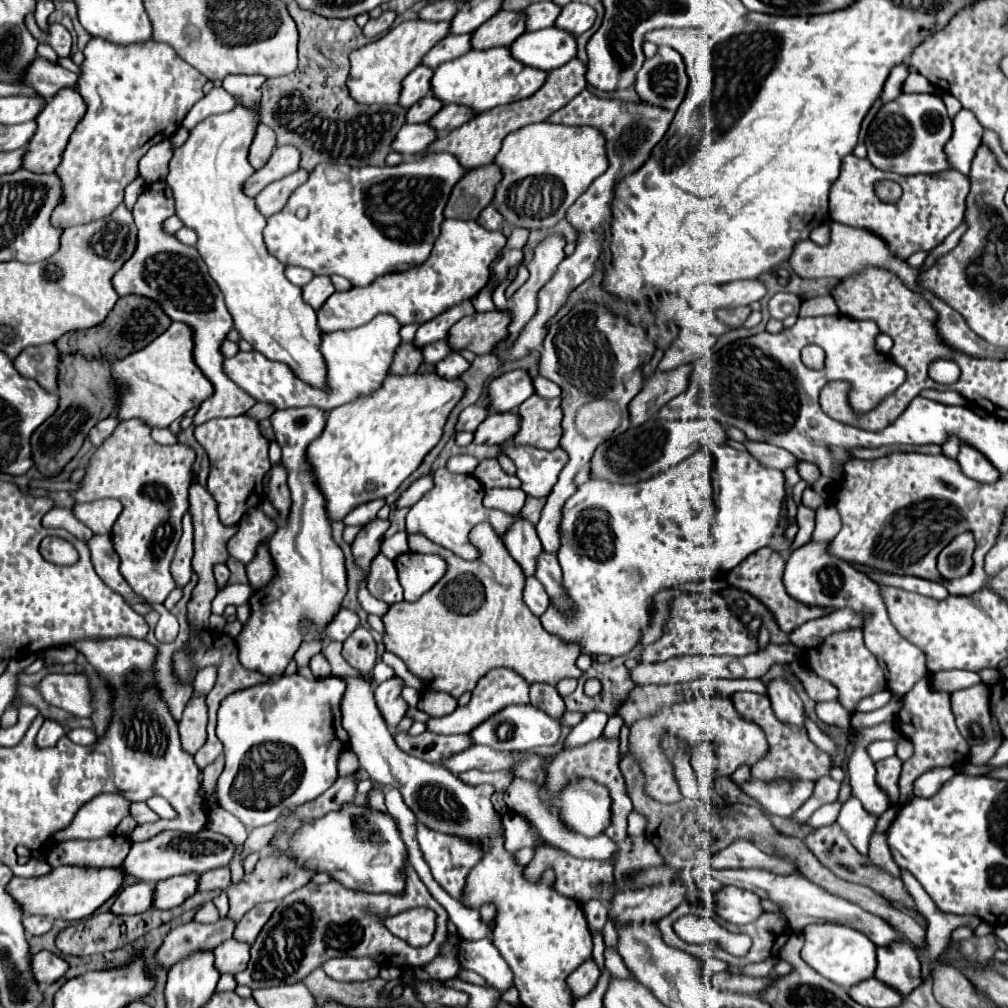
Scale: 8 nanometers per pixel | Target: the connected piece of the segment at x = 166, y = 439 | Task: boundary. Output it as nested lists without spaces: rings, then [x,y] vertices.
[[[158,427],[152,429],[152,437],[154,437],[154,441],[158,441],[158,443],[162,443],[162,445],[172,445],[172,443],[178,443],[178,437],[176,437],[176,433],[174,431],[170,431],[168,427]]]

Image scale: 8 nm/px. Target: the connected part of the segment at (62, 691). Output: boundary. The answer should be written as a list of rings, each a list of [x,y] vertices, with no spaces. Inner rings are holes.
[[[52,673],[40,683],[44,699],[76,717],[92,717],[92,691],[86,673]]]

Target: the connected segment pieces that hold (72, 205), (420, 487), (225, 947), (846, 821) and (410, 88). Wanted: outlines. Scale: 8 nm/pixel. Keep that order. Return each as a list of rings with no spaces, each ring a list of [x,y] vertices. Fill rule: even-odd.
[[[92,37],[84,47],[84,63],[80,65],[78,77],[78,93],[84,97],[88,113],[82,119],[82,125],[74,131],[74,137],[70,137],[62,165],[56,169],[66,185],[66,201],[62,201],[62,205],[54,211],[54,225],[62,225],[62,229],[66,229],[110,215],[122,203],[124,187],[136,179],[138,161],[152,145],[170,139],[178,131],[192,105],[204,97],[202,85],[206,81],[208,79],[202,77],[202,73],[182,61],[166,43],[140,41],[118,45],[102,37]]]
[[[426,475],[426,477],[422,477],[422,479],[414,481],[414,483],[410,485],[410,489],[404,491],[404,493],[398,497],[396,507],[398,507],[398,509],[402,509],[402,507],[412,507],[412,505],[422,497],[422,493],[426,493],[426,489],[430,489],[430,485],[434,485],[434,483],[430,481],[430,477],[432,477],[432,475]]]
[[[228,939],[214,949],[214,955],[216,955],[216,969],[220,973],[236,975],[242,969],[246,969],[250,961],[250,945],[236,939]]]
[[[850,797],[840,809],[838,823],[842,825],[842,829],[846,829],[850,843],[860,853],[868,853],[868,841],[876,829],[878,817],[868,813],[856,797]]]
[[[418,65],[402,83],[402,93],[400,93],[400,105],[402,107],[412,107],[416,101],[428,95],[432,91],[430,79],[434,75],[434,69],[428,65]]]

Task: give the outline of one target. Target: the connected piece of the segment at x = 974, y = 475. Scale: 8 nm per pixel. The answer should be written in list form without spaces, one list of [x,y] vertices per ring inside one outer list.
[[[960,443],[958,463],[962,473],[970,479],[976,479],[978,483],[994,483],[1000,477],[998,469],[978,449],[974,449],[968,443]]]

